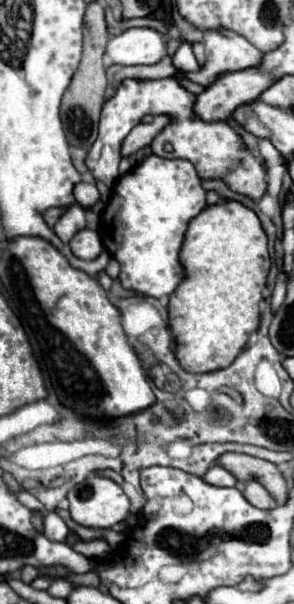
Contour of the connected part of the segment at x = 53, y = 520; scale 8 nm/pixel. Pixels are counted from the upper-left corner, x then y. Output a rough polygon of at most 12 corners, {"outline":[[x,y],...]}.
{"outline":[[57,513],[45,517],[45,537],[65,541],[69,529]]}

